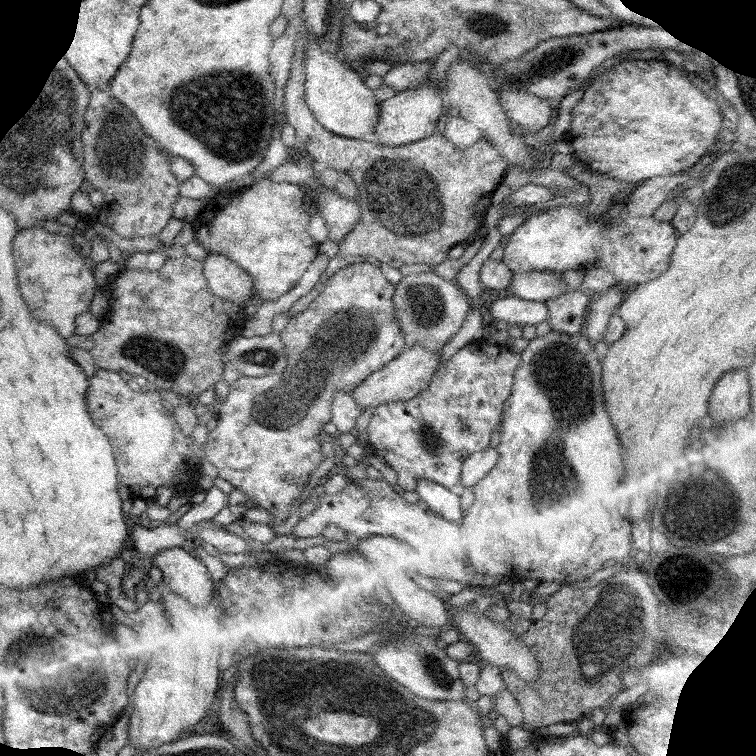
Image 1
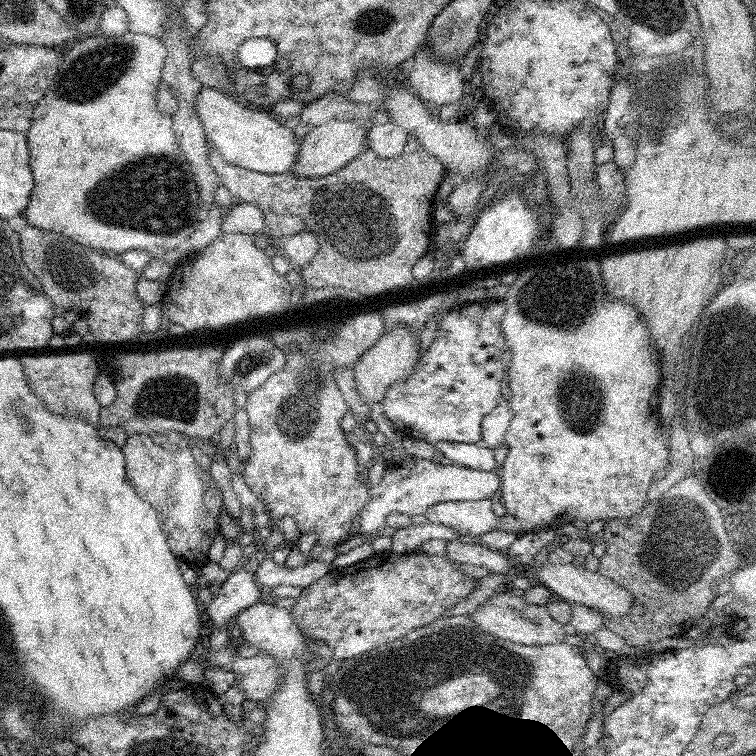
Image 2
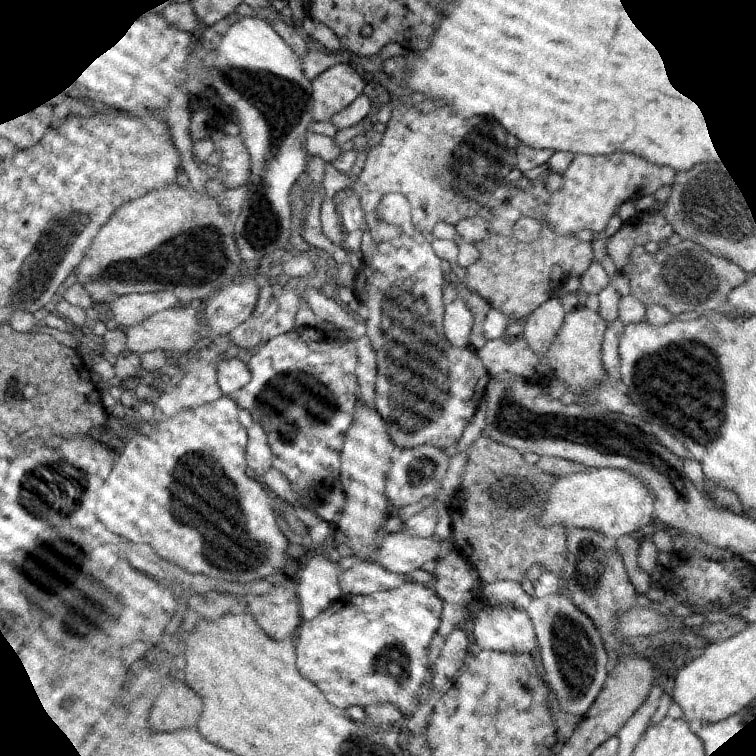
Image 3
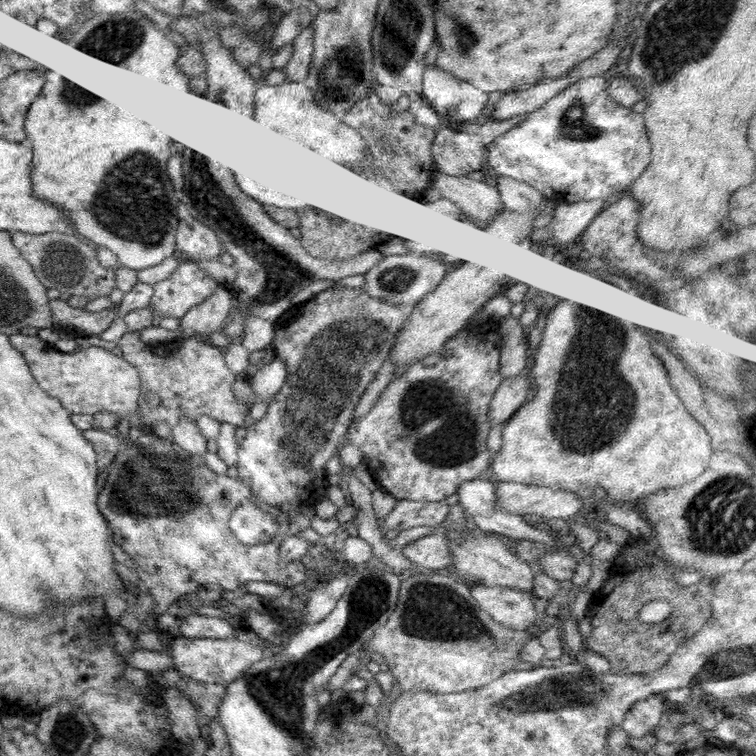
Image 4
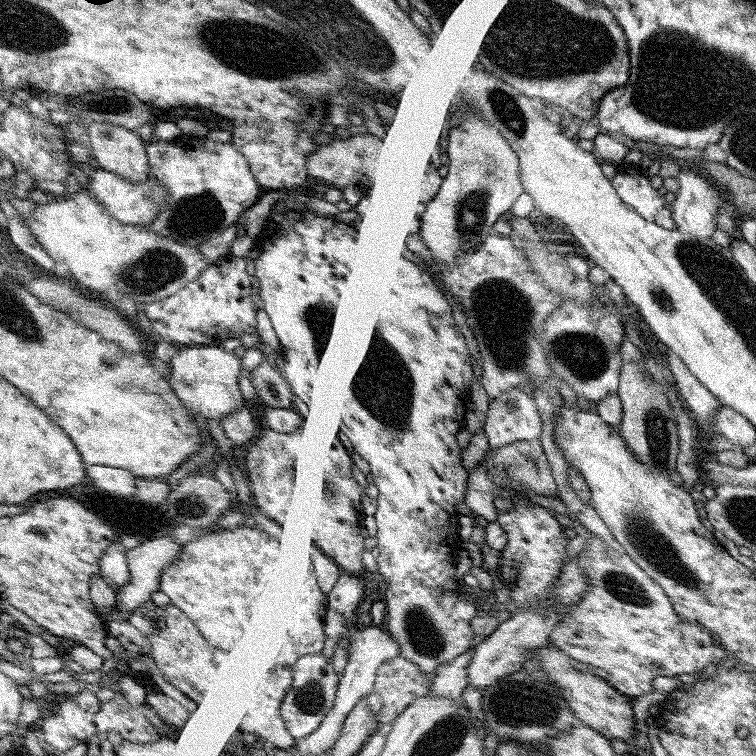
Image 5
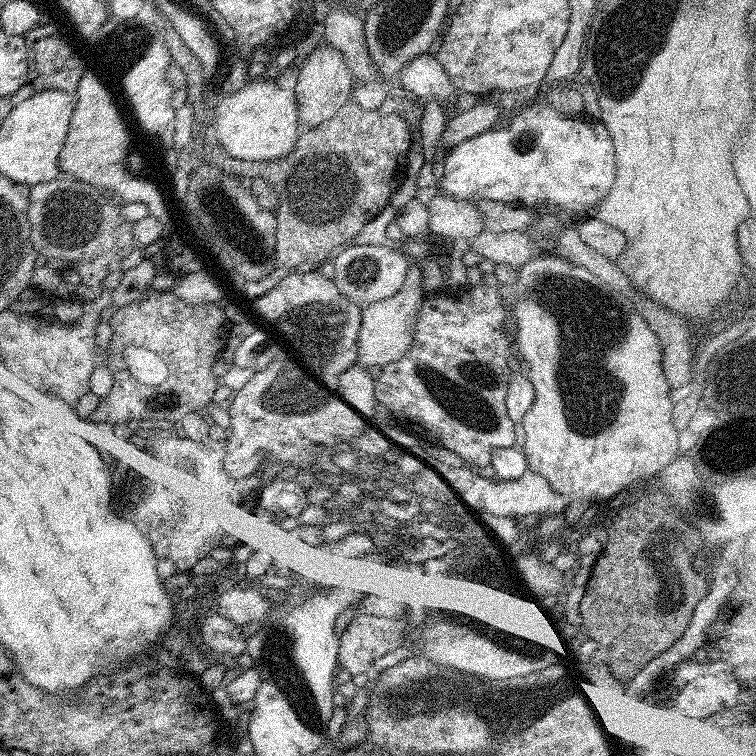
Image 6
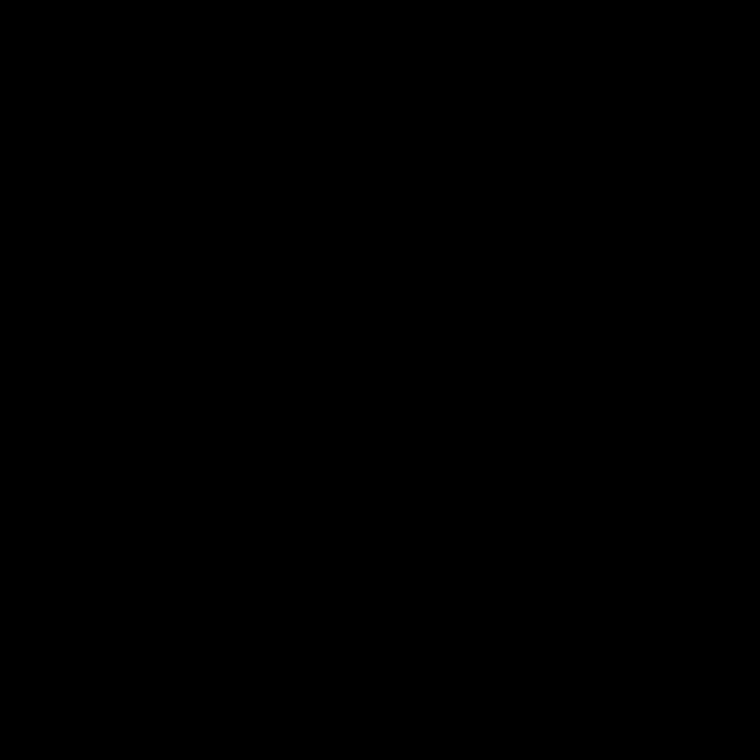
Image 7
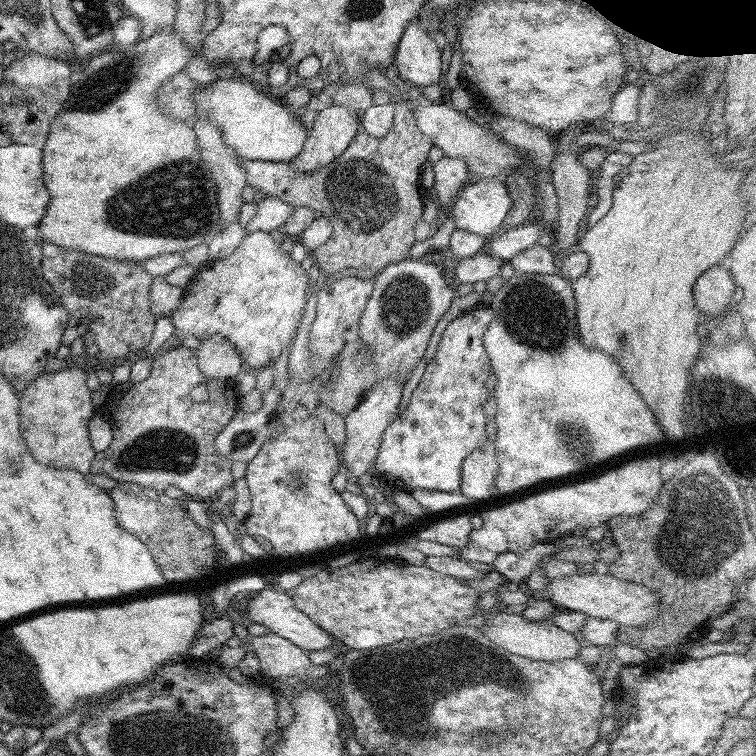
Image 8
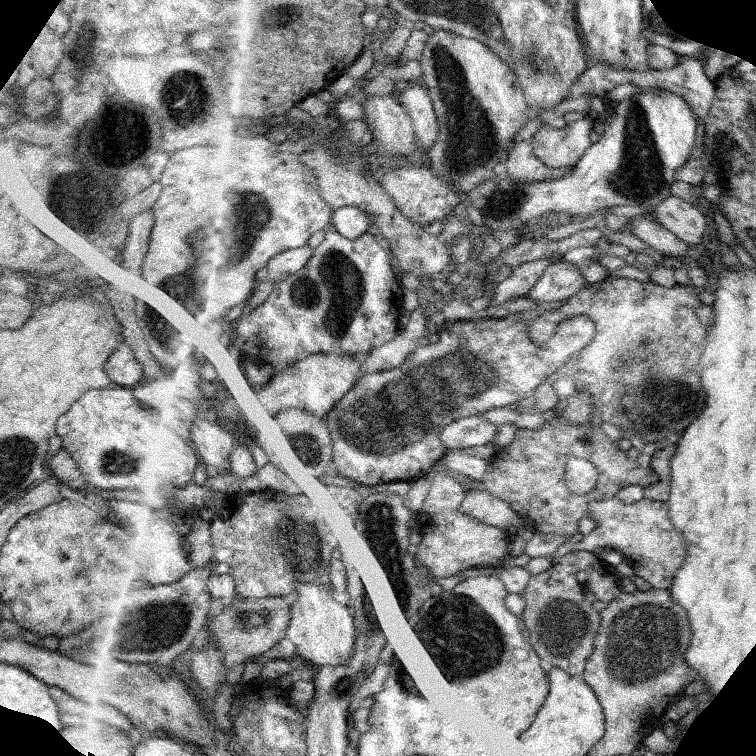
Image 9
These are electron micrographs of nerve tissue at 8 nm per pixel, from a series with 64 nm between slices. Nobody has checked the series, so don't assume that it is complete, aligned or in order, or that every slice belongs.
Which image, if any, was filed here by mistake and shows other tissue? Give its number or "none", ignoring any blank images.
5

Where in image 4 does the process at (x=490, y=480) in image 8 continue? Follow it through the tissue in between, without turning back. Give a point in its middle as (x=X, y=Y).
(x=509, y=399)

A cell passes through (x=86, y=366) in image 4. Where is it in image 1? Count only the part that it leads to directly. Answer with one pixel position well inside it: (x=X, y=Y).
(x=53, y=281)

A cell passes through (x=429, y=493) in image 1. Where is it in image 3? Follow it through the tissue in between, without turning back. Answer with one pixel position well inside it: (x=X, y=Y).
(x=233, y=374)

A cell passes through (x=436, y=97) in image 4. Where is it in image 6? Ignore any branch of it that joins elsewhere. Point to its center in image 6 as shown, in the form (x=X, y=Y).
(x=424, y=77)

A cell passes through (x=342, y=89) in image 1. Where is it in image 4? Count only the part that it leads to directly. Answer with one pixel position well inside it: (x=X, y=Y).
(x=289, y=123)

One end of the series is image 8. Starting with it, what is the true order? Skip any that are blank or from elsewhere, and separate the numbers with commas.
8, 2, 1, 6, 9, 3, 4

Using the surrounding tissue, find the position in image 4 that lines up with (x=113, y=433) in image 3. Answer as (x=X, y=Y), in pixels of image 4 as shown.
(x=632, y=522)

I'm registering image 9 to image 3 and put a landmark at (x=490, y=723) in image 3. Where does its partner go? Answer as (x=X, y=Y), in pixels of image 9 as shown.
(x=67, y=564)

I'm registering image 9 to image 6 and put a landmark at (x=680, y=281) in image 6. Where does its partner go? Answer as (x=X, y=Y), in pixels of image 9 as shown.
(x=95, y=320)

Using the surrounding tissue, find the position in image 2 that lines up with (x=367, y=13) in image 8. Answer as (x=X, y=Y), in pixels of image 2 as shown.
(x=374, y=28)

